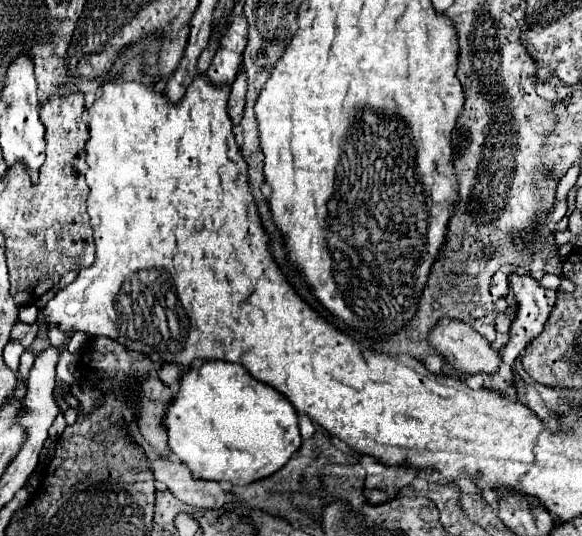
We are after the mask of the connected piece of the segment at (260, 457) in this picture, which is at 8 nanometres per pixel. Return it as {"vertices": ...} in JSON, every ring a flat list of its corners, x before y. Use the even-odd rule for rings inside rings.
{"vertices":[[209,360,199,370,185,370,179,392,163,416,171,452,189,464,195,478,227,480,235,486,275,474,301,446,297,410,275,388,255,380,247,368]]}

